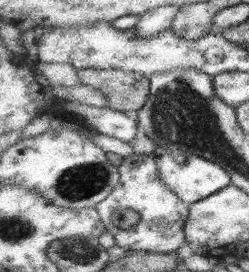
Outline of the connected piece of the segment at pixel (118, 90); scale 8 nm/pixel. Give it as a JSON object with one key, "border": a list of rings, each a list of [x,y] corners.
{"border":[[[79,69],[81,84],[99,89],[108,96],[110,107],[129,113],[140,111],[151,94],[151,79],[120,69]]]}

